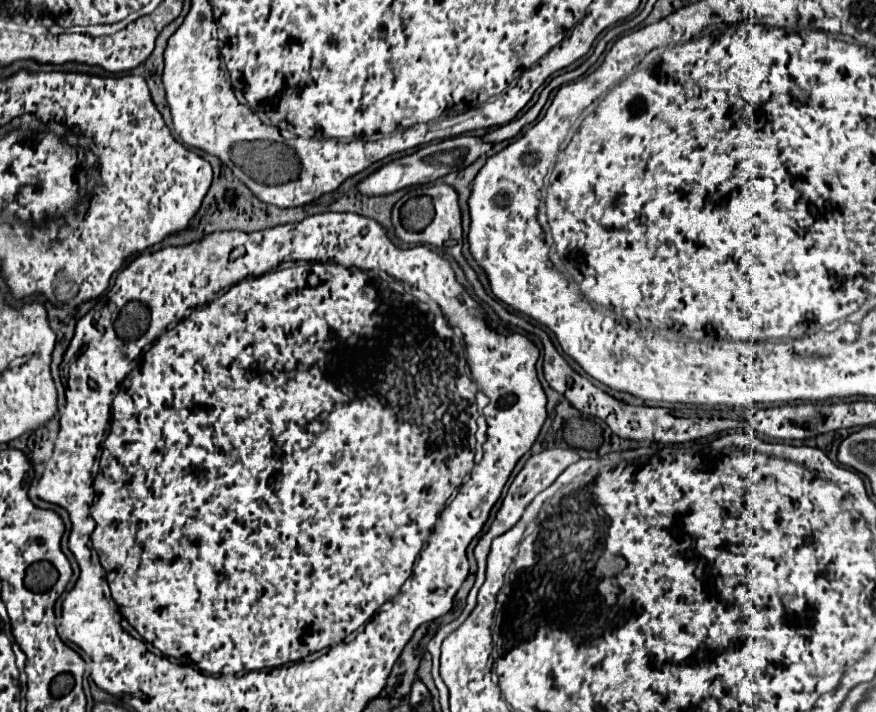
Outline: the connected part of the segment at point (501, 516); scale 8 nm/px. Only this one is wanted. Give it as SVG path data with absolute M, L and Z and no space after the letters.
M550 448L550 450L544 450L544 452L540 452L540 454L530 456L528 462L524 464L524 468L518 472L518 476L514 478L514 482L510 484L510 490L508 490L508 494L506 494L506 498L504 498L504 502L502 502L502 508L500 508L498 514L496 514L496 520L492 522L490 530L478 540L474 552L490 552L492 540L494 540L496 536L504 534L506 530L510 530L510 528L520 520L524 508L532 502L532 498L534 498L536 494L540 494L542 490L546 490L570 464L574 464L574 462L578 462L578 460L580 460L580 456L578 456L578 452L576 452L574 448Z

